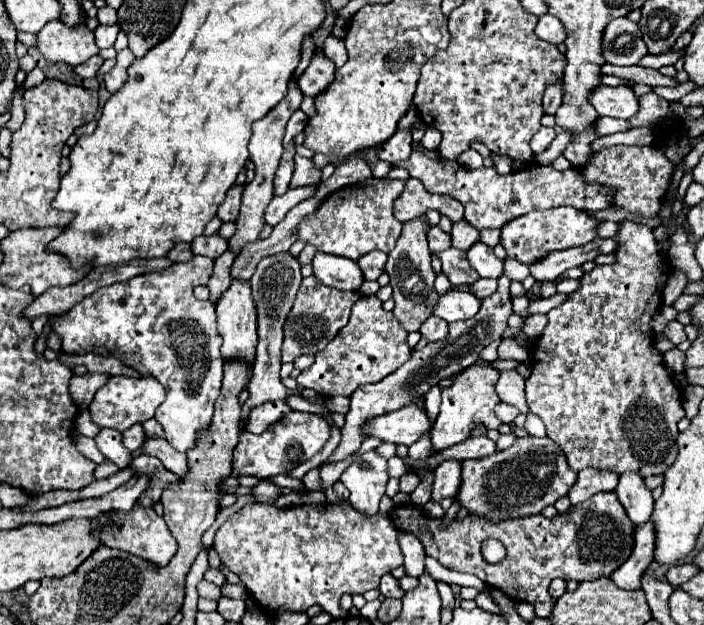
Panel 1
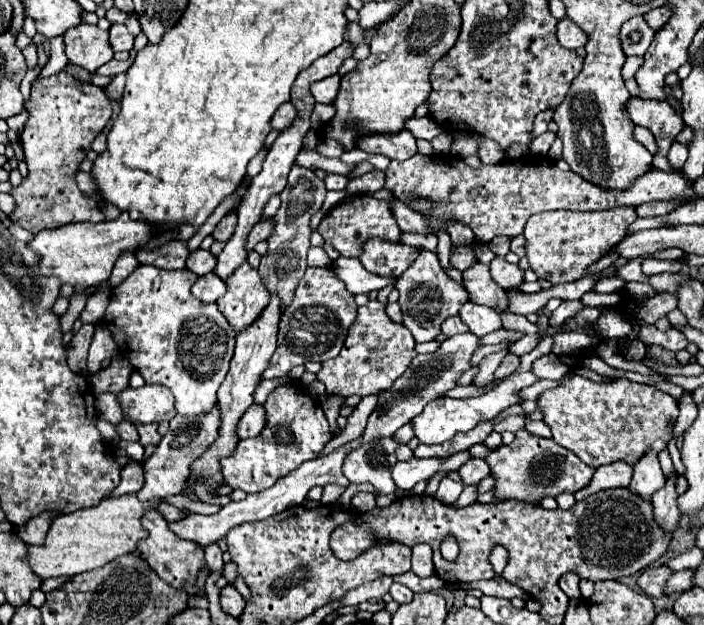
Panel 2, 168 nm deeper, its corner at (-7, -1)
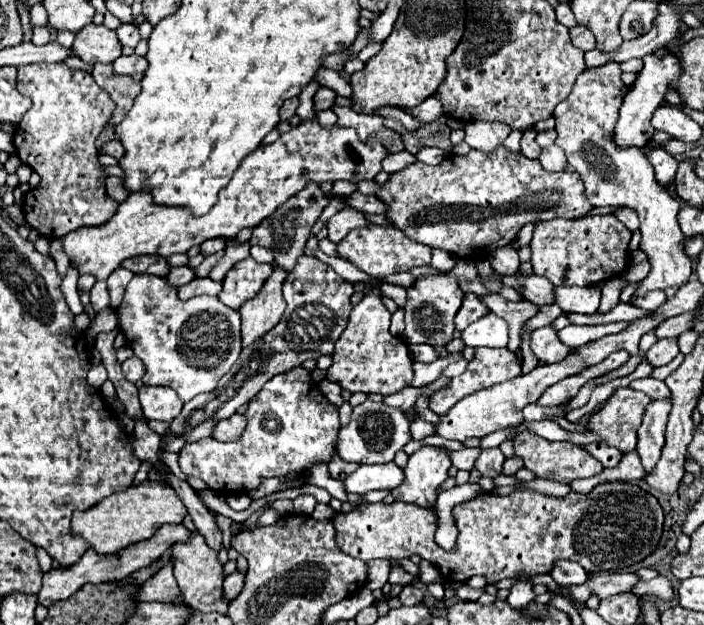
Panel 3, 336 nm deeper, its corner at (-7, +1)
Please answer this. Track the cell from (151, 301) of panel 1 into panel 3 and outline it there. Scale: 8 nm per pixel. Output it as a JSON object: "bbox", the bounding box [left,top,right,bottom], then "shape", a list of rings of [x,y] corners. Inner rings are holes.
{"bbox":[115,273,241,403],"shape":[[[135,273],[115,313],[127,345],[145,365],[145,377],[141,381],[145,385],[167,385],[175,389],[183,403],[195,395],[211,393],[241,353],[239,313],[223,305],[219,297],[199,295],[181,301],[177,287],[167,277]]]}

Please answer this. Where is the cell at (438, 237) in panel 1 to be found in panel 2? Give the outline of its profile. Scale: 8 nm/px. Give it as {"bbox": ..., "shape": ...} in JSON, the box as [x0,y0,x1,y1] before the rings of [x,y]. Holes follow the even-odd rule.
{"bbox":[391,199,429,233],"shape":[[[391,199],[391,213],[395,215],[395,221],[399,223],[399,229],[403,229],[403,231],[429,233],[423,215],[417,215],[413,209],[409,209],[409,207],[407,207],[405,203],[401,203],[399,199]]]}

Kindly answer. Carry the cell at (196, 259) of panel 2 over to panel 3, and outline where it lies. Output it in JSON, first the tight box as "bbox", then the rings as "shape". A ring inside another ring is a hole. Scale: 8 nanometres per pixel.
{"bbox":[169,265,197,287],"shape":[[[183,265],[183,267],[173,267],[169,277],[171,277],[171,281],[175,281],[175,287],[181,287],[181,285],[187,285],[189,281],[193,281],[197,275],[195,275],[195,269],[191,269],[189,265]]]}

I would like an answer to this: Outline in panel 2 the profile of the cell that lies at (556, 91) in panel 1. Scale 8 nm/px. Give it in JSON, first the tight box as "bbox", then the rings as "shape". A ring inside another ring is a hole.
{"bbox":[533,109,553,139],"shape":[[[547,109],[547,111],[543,111],[543,113],[539,113],[537,117],[535,117],[535,125],[533,125],[533,139],[535,137],[539,137],[541,133],[545,133],[547,131],[547,123],[553,119],[553,109]]]}

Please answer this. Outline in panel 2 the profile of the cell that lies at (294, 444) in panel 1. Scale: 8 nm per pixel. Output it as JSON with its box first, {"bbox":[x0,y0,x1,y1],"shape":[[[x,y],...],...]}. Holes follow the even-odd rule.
{"bbox":[219,383,331,493],"shape":[[[297,383],[279,385],[275,391],[271,391],[263,407],[267,415],[263,431],[253,439],[239,441],[235,451],[219,461],[223,485],[229,485],[231,489],[259,493],[271,487],[277,479],[297,469],[303,461],[315,459],[331,441],[331,429],[323,409],[305,391],[299,391]]]}

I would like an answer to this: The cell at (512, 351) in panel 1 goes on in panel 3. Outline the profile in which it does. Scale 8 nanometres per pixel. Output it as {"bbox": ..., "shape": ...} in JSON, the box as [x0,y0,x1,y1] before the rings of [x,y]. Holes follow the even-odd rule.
{"bbox":[531,325,571,363],"shape":[[[547,325],[531,333],[531,351],[541,363],[557,363],[563,361],[563,357],[567,357],[571,349],[563,345],[557,339],[557,331],[551,325]]]}

